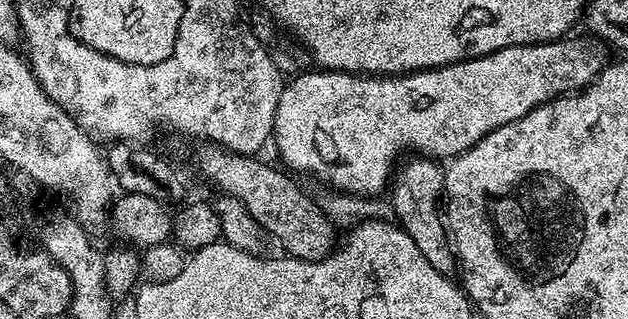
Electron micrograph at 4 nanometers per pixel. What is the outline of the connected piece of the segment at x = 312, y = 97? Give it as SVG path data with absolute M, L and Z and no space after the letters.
M570 39L516 44L513 48L489 52L486 56L447 64L444 68L409 74L372 76L313 70L314 72L306 72L303 76L295 75L295 80L291 84L289 81L282 89L278 113L274 119L272 144L278 147L283 160L281 163L287 169L295 168L298 172L307 172L320 183L327 184L338 192L370 196L373 192L380 191L386 183L386 187L391 183L392 173L399 163L398 155L402 151L422 158L456 157L476 146L476 142L483 140L492 130L508 122L522 120L524 114L528 114L539 104L547 104L549 100L557 100L567 93L580 92L587 84L593 84L604 67L601 50L594 44Z

